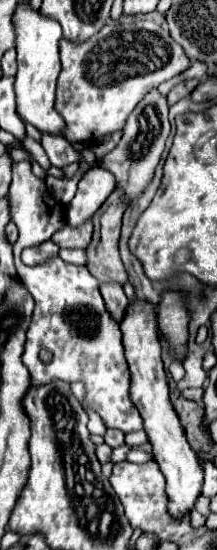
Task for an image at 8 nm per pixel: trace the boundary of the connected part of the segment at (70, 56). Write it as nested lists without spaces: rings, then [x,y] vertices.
[[[150,20],[110,22],[82,44],[62,38],[58,46],[62,70],[54,108],[64,118],[64,138],[80,144],[92,144],[122,130],[134,104],[152,88],[158,88],[164,80],[170,80],[190,66],[190,58],[182,52],[182,46],[172,40],[170,32]]]

